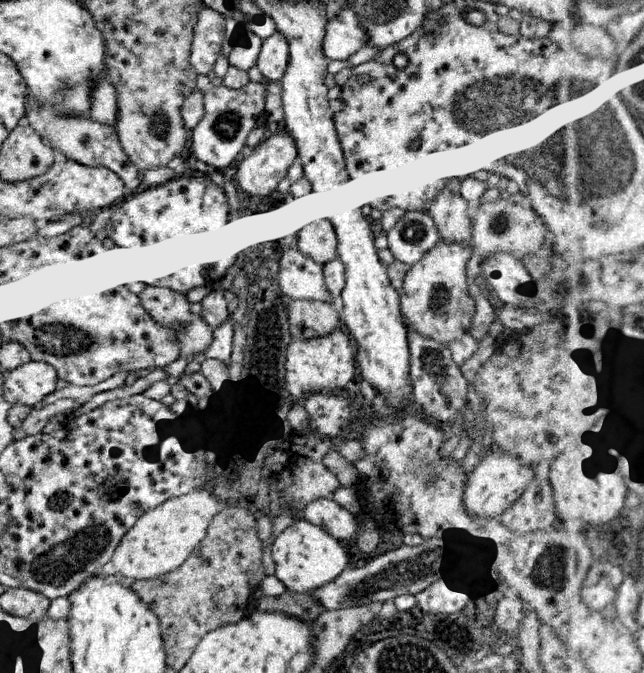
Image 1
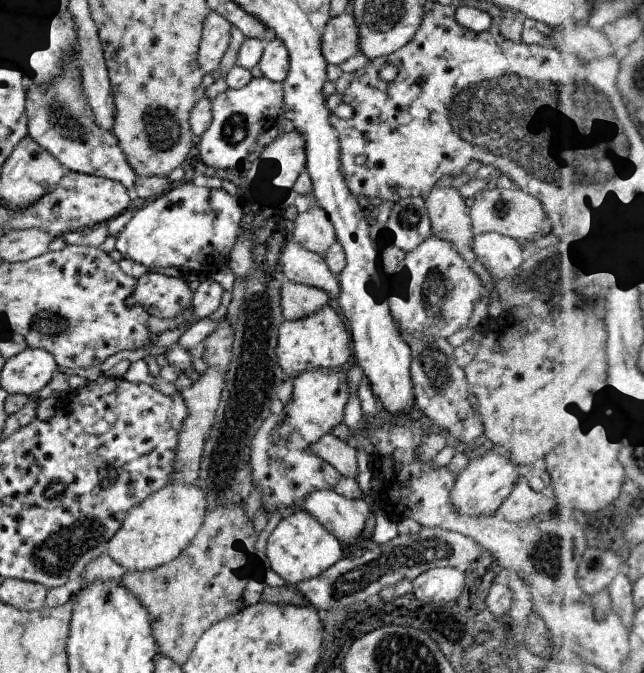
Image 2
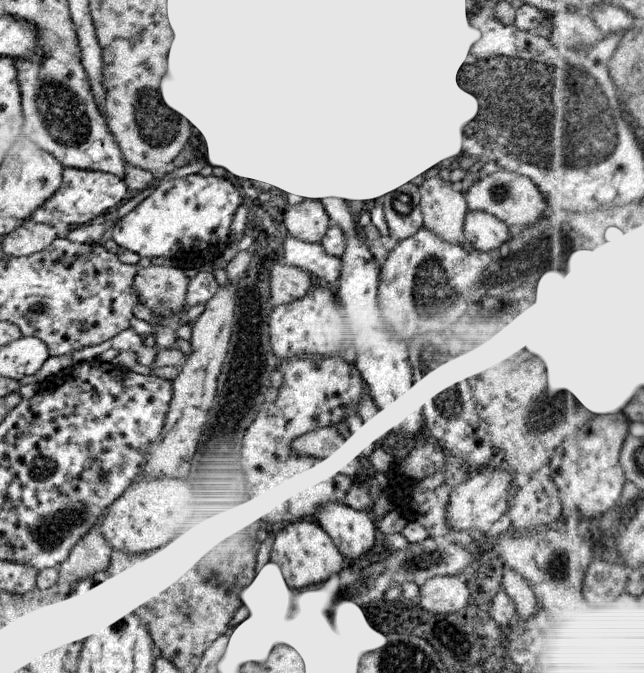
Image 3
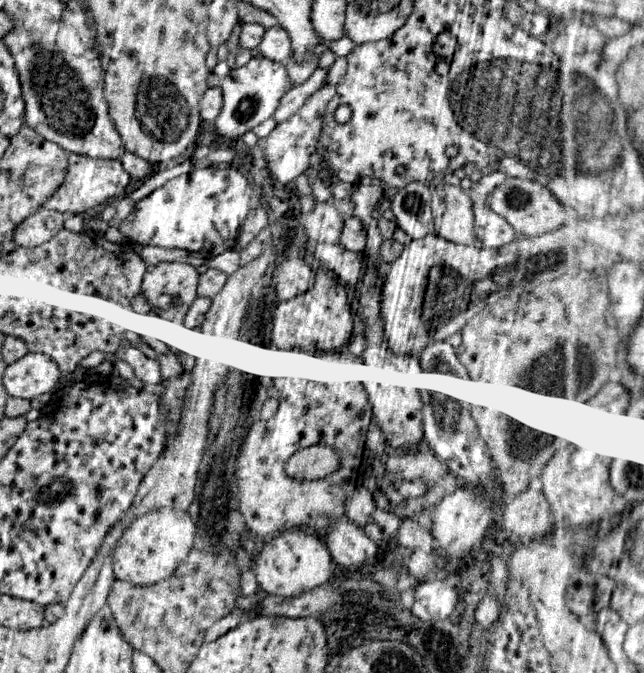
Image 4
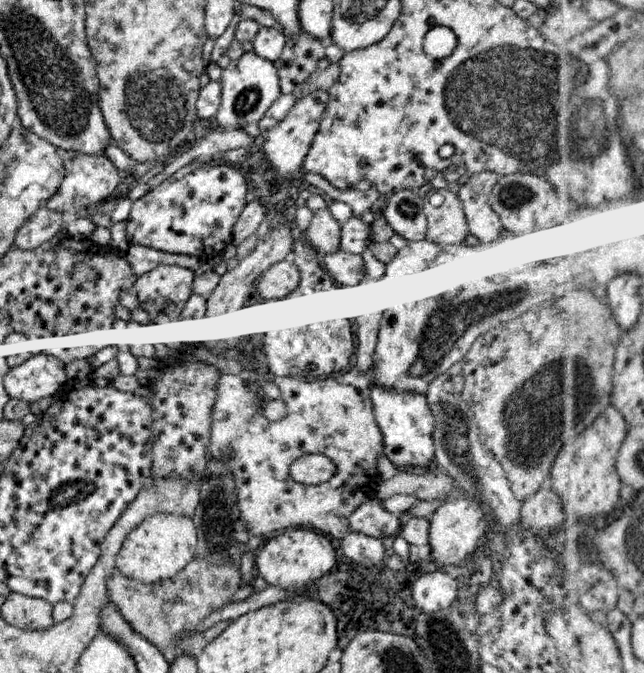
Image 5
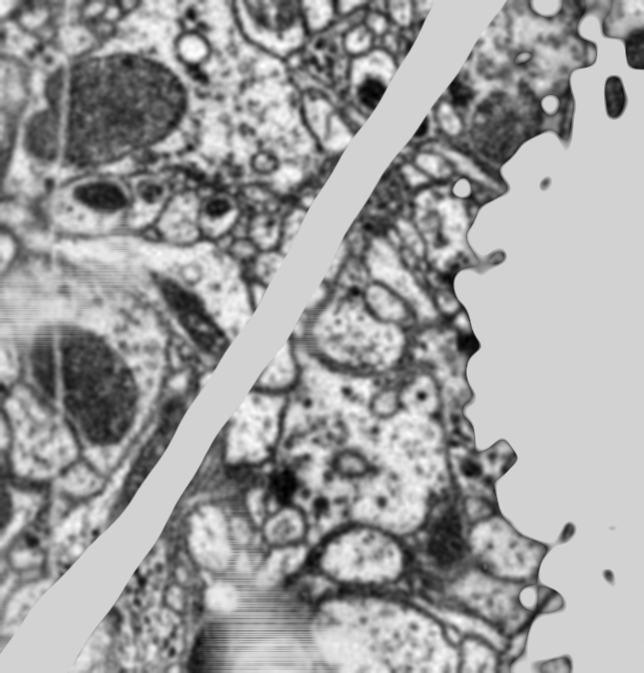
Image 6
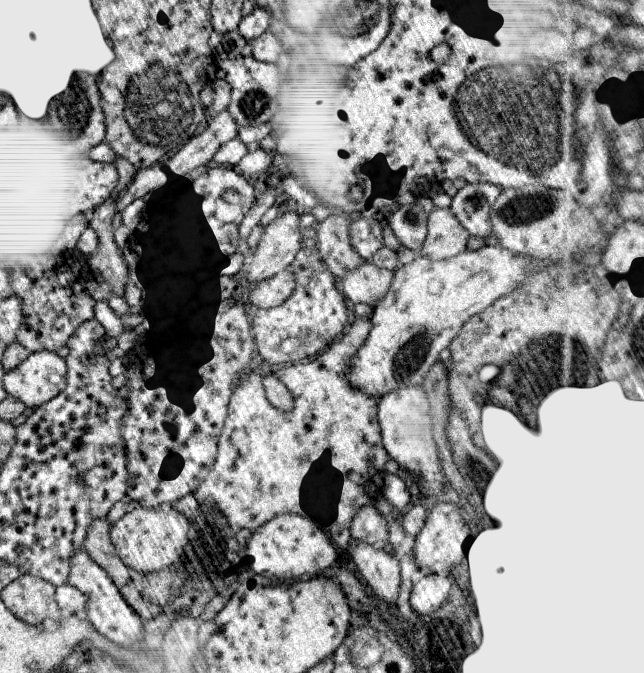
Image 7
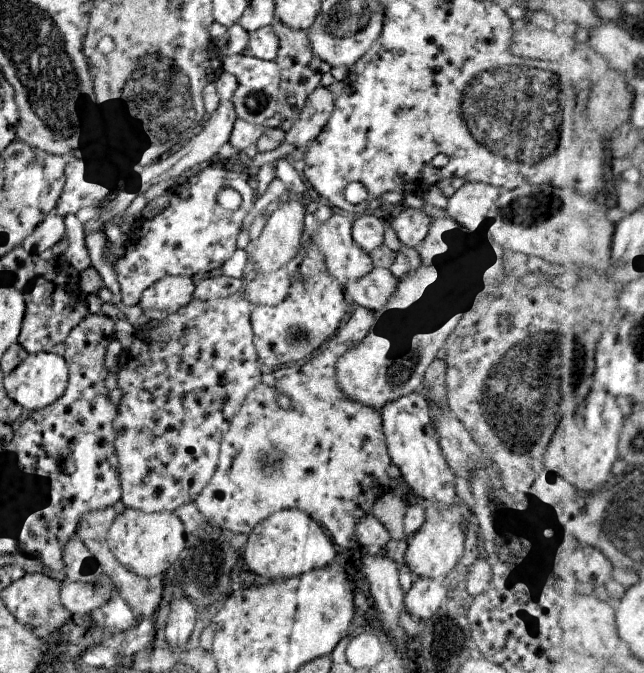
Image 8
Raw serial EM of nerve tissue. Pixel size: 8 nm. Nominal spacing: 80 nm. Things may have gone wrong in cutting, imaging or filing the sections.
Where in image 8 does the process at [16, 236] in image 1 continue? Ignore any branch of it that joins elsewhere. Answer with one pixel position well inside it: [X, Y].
[52, 229]

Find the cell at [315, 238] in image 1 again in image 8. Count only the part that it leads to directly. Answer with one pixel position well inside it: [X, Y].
[345, 260]

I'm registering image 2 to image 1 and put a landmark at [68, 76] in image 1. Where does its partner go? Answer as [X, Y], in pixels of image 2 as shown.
[72, 85]

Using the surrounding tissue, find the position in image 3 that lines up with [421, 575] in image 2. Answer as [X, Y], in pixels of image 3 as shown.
[426, 583]

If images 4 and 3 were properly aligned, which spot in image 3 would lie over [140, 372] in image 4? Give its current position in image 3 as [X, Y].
[134, 356]

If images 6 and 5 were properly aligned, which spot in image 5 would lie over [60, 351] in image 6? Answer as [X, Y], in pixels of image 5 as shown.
[565, 375]

